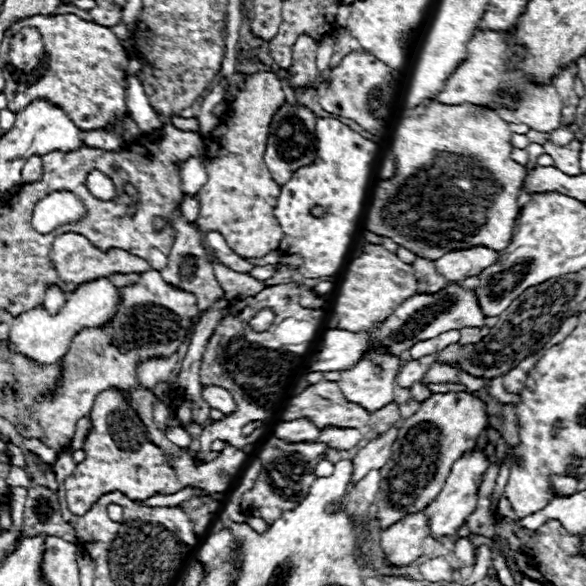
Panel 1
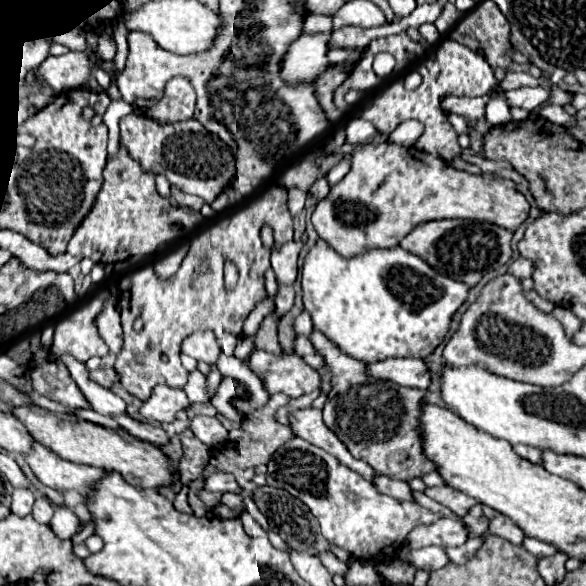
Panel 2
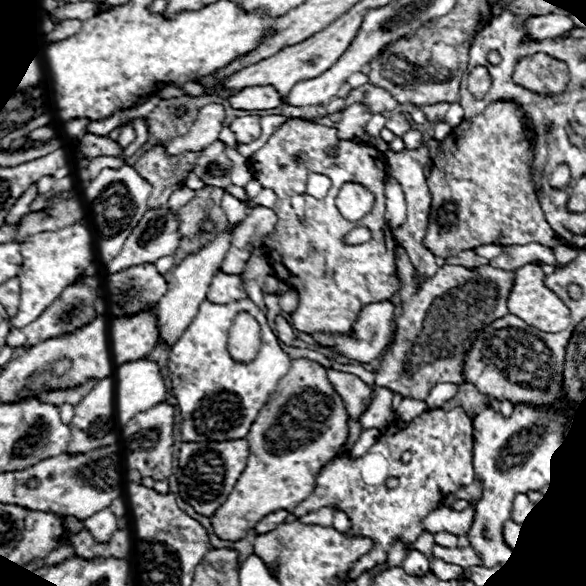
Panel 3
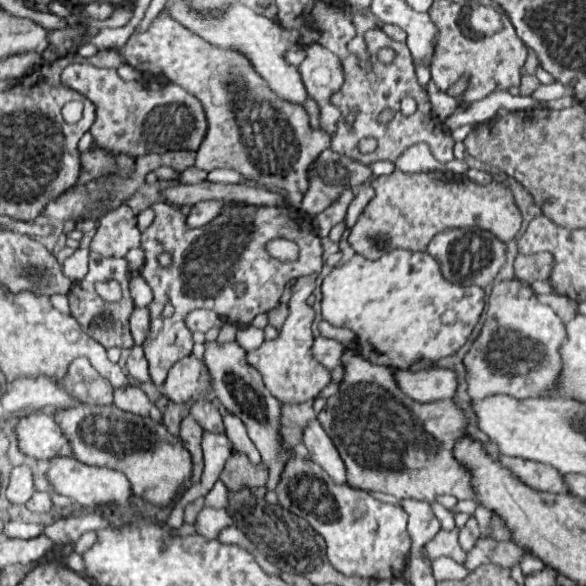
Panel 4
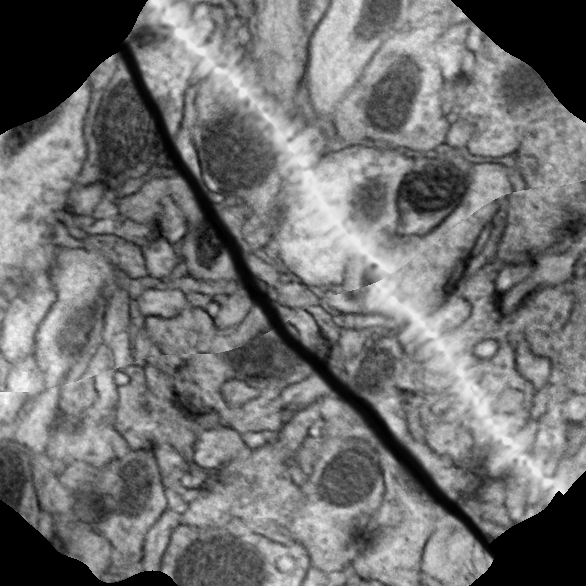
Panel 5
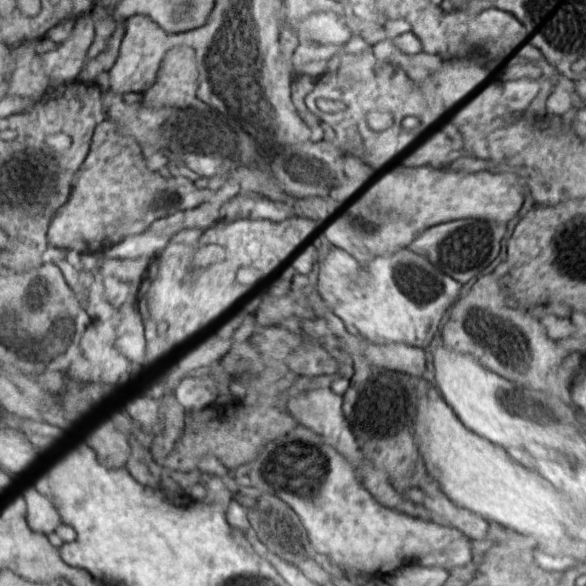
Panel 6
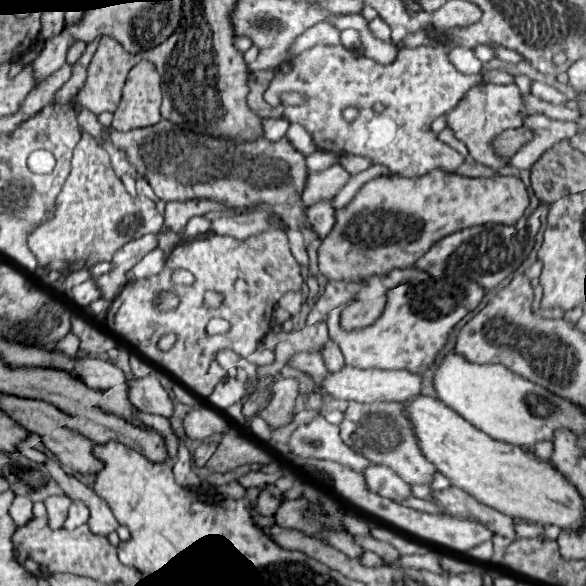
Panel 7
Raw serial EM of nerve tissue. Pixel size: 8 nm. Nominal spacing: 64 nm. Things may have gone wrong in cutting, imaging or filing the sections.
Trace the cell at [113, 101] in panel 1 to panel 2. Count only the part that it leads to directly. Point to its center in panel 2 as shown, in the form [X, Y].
[479, 23]

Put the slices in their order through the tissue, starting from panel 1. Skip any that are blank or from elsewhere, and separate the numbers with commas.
1, 4, 5, 2, 6, 7, 3

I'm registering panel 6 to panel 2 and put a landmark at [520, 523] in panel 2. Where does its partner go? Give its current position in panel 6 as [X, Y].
[529, 539]

